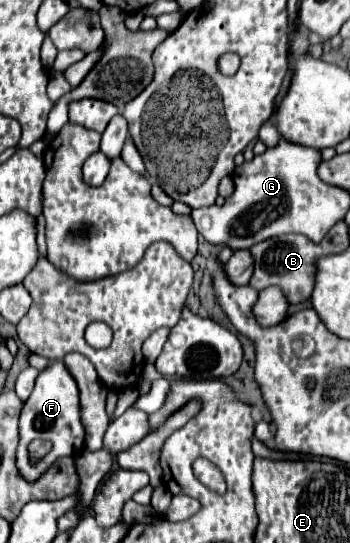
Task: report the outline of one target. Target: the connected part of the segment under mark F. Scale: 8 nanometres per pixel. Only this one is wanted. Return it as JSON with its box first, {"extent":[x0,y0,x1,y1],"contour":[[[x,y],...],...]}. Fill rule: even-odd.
{"extent":[16,361,84,483],"contour":[[[54,361],[44,371],[40,371],[40,375],[36,379],[36,387],[22,407],[20,443],[16,449],[16,467],[26,481],[34,483],[48,471],[48,467],[56,459],[74,457],[82,449],[84,449],[84,425],[80,419],[80,391],[78,391],[74,377],[66,369],[64,361]],[[32,439],[48,439],[52,443],[52,453],[48,453],[38,465],[30,465],[30,459],[28,459],[28,443]]]}

